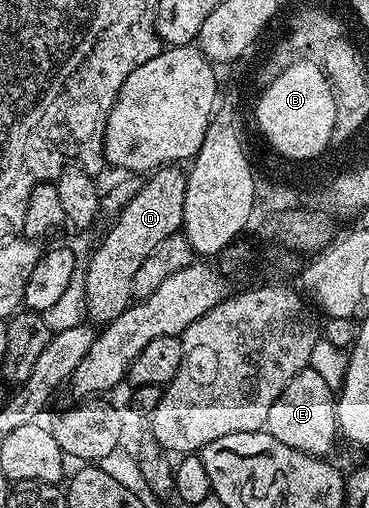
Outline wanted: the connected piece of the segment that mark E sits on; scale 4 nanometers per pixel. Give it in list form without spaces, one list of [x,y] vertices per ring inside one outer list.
[[[305,369],[287,384],[282,394],[267,415],[264,430],[279,444],[287,444],[287,448],[295,448],[304,454],[329,456],[333,445],[339,442],[337,429],[337,403],[335,392],[324,382],[319,372]]]

